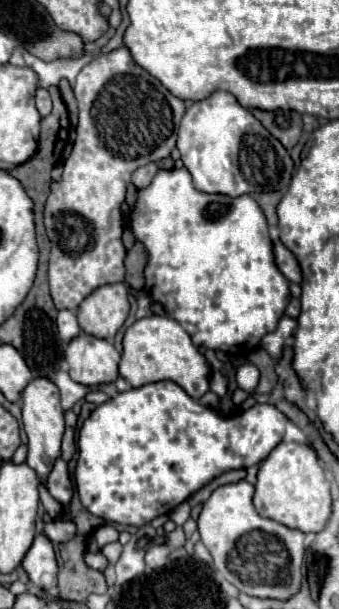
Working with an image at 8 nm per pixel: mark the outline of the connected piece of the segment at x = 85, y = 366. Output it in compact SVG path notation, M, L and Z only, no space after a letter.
M85 331L67 343L65 361L69 365L71 379L83 385L109 383L119 377L119 351L111 341L87 335Z

